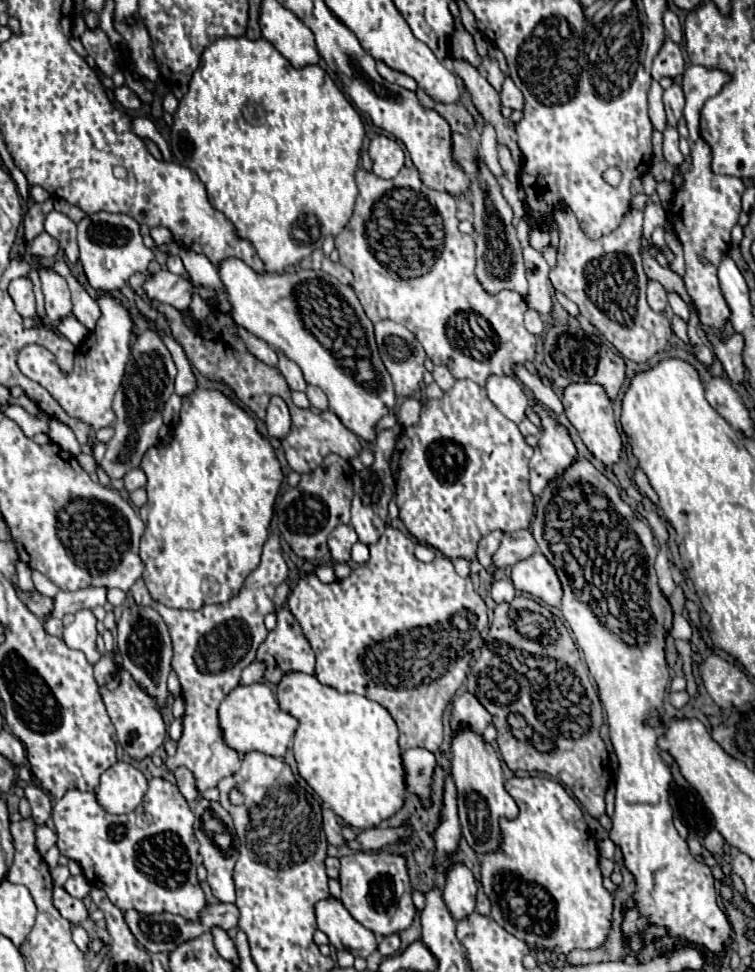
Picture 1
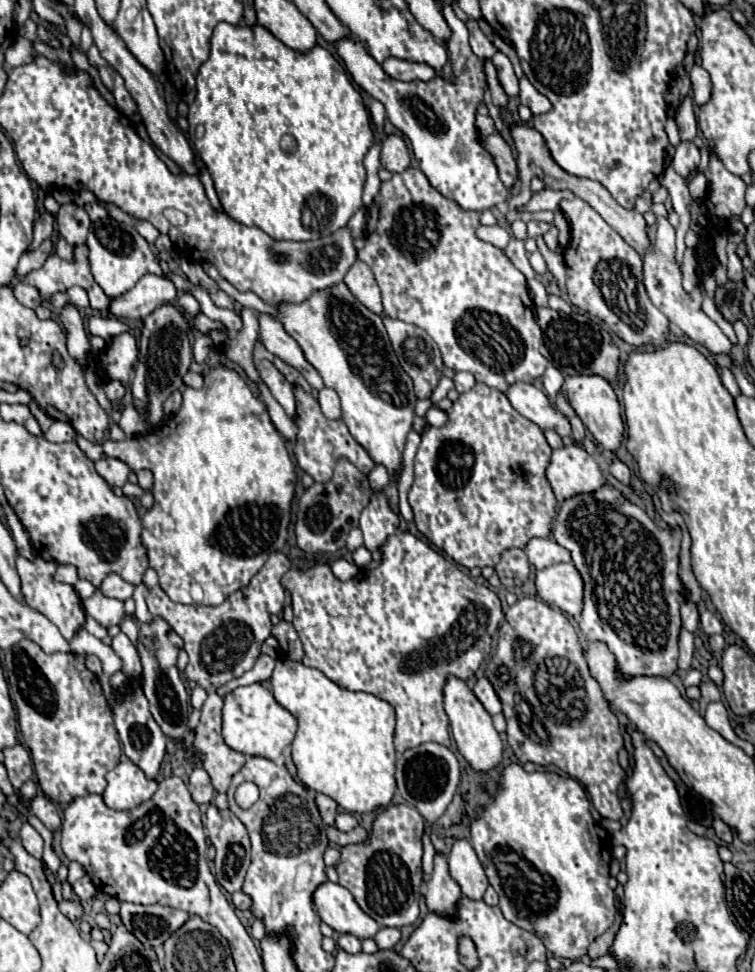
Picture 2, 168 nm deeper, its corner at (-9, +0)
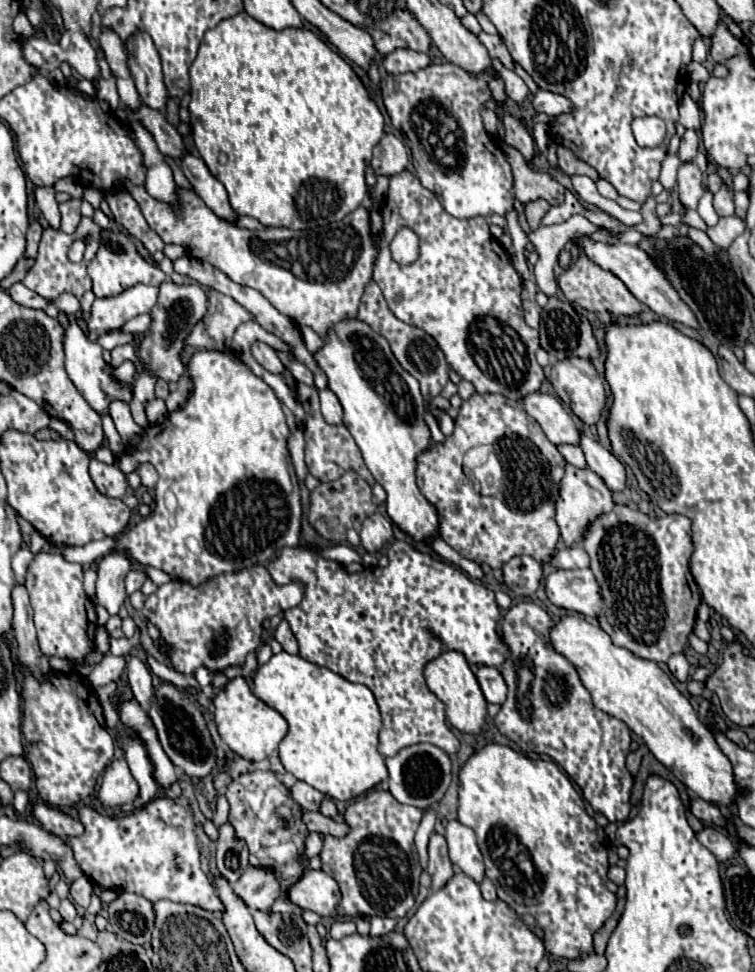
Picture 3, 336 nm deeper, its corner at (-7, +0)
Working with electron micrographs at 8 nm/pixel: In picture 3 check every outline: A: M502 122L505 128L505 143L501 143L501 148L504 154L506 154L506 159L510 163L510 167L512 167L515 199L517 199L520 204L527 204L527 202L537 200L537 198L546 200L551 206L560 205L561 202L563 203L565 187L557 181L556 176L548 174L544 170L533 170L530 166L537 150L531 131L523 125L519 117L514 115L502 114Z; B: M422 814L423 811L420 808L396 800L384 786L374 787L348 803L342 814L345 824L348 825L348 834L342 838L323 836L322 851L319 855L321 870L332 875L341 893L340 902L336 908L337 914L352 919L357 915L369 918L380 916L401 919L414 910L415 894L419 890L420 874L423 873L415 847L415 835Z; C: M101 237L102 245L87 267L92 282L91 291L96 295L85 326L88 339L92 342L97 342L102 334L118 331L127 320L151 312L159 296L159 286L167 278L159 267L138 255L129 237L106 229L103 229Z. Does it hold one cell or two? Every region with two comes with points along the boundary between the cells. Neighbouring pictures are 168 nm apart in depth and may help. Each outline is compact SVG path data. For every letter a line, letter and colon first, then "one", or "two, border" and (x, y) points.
A: two, border (505, 143), (511, 145), (529, 164)
B: one
C: two, border (158, 287), (156, 285), (136, 283), (115, 295), (96, 298)

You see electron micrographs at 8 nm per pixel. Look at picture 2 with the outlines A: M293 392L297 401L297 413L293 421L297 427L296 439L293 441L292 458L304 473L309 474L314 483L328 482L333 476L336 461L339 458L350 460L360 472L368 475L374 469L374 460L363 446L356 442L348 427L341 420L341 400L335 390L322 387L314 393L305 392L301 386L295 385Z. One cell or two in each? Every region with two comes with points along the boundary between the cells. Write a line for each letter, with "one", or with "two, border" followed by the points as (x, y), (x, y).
A: two, border (315, 394), (321, 411), (328, 418), (340, 419)

